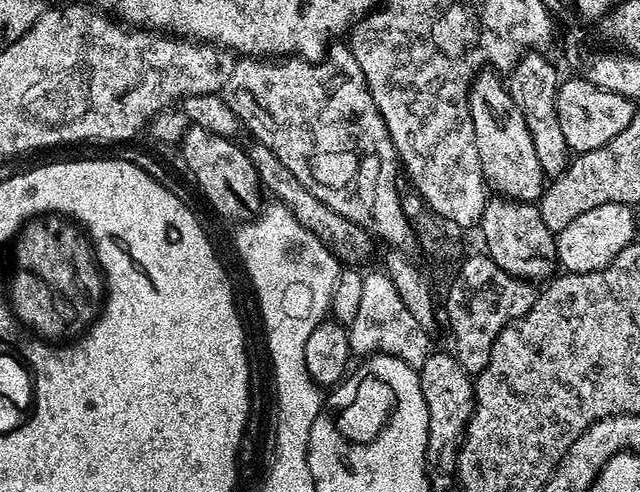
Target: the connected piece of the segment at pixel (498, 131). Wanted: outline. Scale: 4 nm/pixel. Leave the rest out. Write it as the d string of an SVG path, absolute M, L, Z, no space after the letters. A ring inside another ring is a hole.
M482 70L477 73L469 88L469 109L486 185L494 193L511 200L540 201L541 193L547 187L547 177L539 166L539 154L535 154L535 142L531 142L527 122L519 106L515 106L506 81L496 71Z

